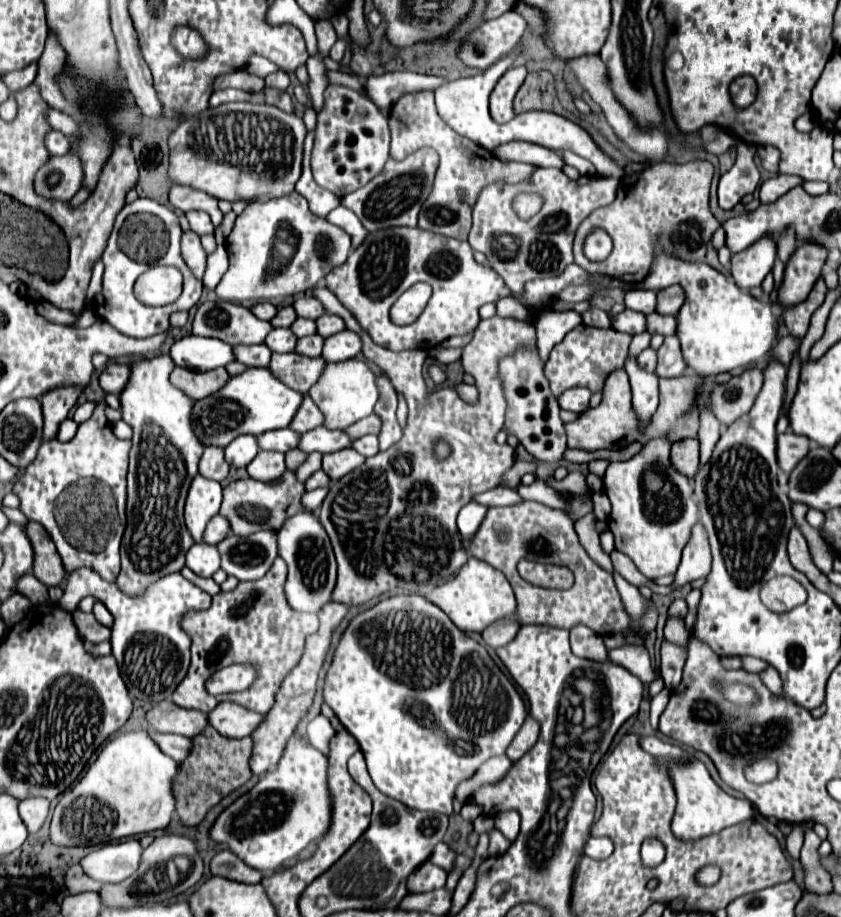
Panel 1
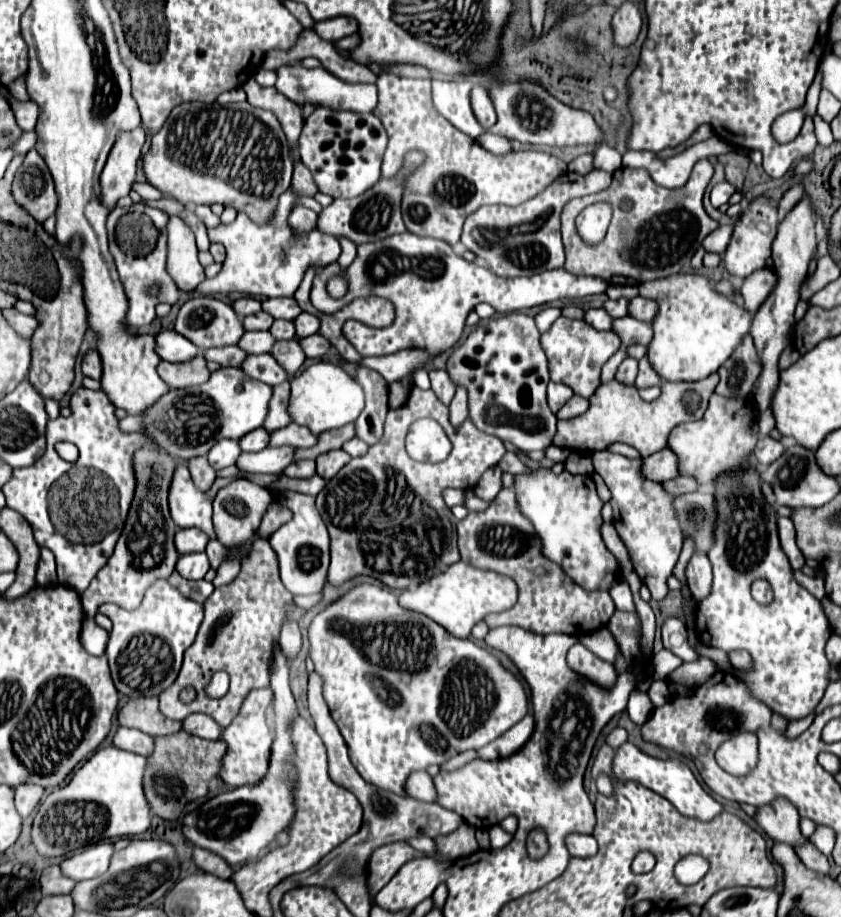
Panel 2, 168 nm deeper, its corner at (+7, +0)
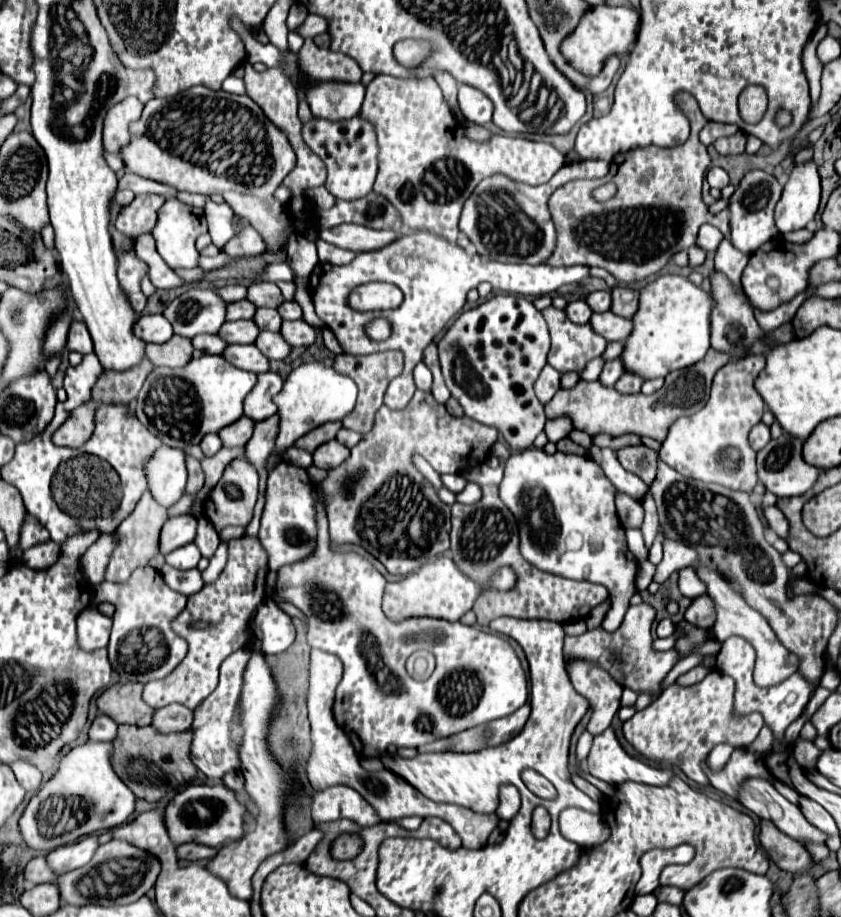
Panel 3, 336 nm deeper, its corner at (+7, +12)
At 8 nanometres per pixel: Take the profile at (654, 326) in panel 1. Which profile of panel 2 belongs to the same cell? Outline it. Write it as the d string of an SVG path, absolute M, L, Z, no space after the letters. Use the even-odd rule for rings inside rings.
M622 317L614 319L612 331L622 339L624 345L648 345L652 339L652 327L648 323L642 323L634 317Z

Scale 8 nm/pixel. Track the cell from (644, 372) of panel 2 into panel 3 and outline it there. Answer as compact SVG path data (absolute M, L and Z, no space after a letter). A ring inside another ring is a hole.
M626 371L622 375L622 379L618 379L618 383L614 387L618 391L622 391L622 393L638 393L640 387L642 387L642 383L644 383L644 379L640 375L636 375L632 371Z

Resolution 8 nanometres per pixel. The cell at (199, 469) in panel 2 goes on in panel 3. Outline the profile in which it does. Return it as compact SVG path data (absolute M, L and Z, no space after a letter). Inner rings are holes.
M192 455L186 457L186 465L188 465L188 487L186 487L186 493L196 493L204 485L204 471L200 467L200 461L194 459Z

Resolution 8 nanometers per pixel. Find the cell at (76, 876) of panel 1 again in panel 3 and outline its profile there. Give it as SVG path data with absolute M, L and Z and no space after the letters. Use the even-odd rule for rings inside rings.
M38 855L34 857L26 869L24 869L24 879L26 879L26 889L30 887L36 887L40 883L54 883L56 881L56 873L48 867L46 863L46 857L44 855Z

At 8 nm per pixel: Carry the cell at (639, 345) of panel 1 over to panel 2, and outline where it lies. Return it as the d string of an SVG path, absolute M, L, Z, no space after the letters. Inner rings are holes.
M622 345L622 347L620 347L620 351L618 351L610 361L606 361L606 363L604 363L604 367L602 367L602 377L600 377L600 379L602 379L602 383L608 383L610 379L614 379L616 369L618 369L618 365L622 363L622 359L624 359L624 357L626 357L626 347Z

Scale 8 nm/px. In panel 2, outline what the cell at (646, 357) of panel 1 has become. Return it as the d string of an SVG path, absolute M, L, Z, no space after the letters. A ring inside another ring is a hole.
M626 357L626 359L620 363L614 379L618 379L618 383L622 383L622 385L634 385L636 375L638 375L638 361Z

